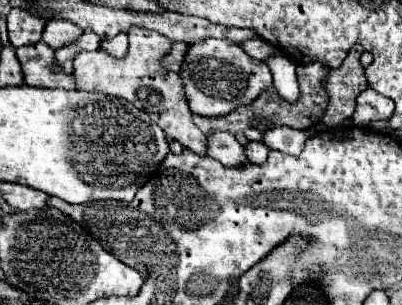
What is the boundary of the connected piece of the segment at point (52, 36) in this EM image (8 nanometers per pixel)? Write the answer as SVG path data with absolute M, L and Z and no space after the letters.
M48 20L44 34L42 34L42 42L46 42L52 50L58 50L60 46L68 44L70 36L80 36L82 30L76 28L72 22L68 20Z

